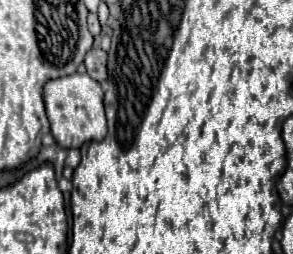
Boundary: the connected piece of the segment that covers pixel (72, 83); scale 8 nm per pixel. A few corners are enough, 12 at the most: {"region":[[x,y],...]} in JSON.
{"region":[[86,74],[44,84],[52,136],[80,148],[106,136],[104,92]]}

